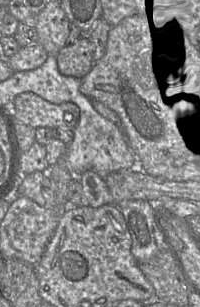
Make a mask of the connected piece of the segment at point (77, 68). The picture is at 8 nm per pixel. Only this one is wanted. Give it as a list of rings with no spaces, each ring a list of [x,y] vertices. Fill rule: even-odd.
[[[89,34],[73,44],[67,44],[56,55],[60,73],[78,79],[86,76],[92,69],[95,45]]]

